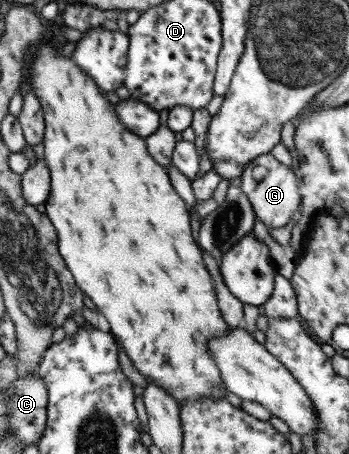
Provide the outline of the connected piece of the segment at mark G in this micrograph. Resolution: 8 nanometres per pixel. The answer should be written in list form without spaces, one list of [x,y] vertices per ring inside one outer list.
[[[266,154],[247,165],[239,179],[242,181],[241,187],[253,204],[258,219],[267,228],[283,227],[291,223],[291,219],[297,221],[301,212],[302,194],[300,179],[293,169],[285,167],[272,154]]]

